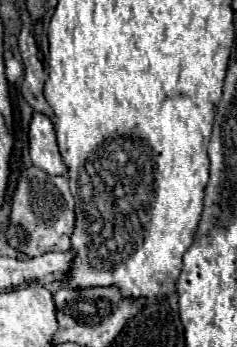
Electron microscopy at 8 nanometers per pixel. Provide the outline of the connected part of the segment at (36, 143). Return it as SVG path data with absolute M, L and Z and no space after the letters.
M35 112L29 124L29 154L37 168L47 174L65 174L65 166L61 162L61 154L57 150L55 130L49 116Z

